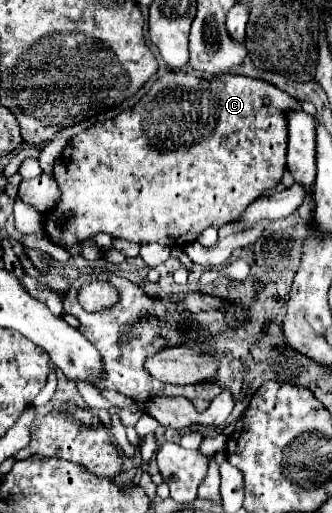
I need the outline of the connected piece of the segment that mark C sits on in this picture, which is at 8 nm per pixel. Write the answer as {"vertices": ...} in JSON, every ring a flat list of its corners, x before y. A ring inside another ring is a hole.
{"vertices":[[168,72,168,74,160,76,152,84,150,92,134,108,122,110,118,116,114,116,110,120,92,124,90,128,82,130,68,142,68,146,64,148,64,152,60,154,60,158,56,160,56,166,54,166,54,178,60,184,62,202,60,202,60,208,56,208,56,212,50,212,46,216,46,222,44,222,46,234,50,236,50,240,54,244,60,244,60,246,84,242,88,238,94,238,98,232,106,232,112,238,122,238,122,240,136,242,136,244,158,242,162,246,184,246,184,244,194,242,202,234,202,230,206,230,208,226,218,230,218,228,238,220,242,216,242,212,246,210,246,206,250,206,258,196,262,196,262,192,278,186,282,180,282,174,286,170,286,146,288,146,286,110,302,110,302,106,296,98,292,98,284,90,278,90,274,84,264,82,264,80,238,76,238,74,216,76,212,80,196,78,196,76,190,76,184,72],[264,96,270,96,270,100,272,100,270,106,262,106]]}

